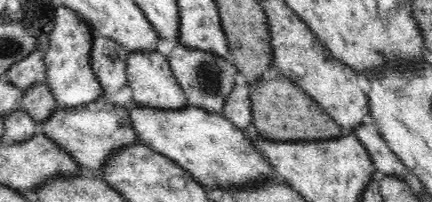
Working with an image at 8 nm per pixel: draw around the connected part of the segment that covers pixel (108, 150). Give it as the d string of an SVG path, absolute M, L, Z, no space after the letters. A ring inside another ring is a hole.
M101 98L89 102L87 105L75 106L74 109L54 110L52 116L46 118L38 126L38 131L42 132L47 138L56 142L65 152L74 157L84 170L93 176L100 176L104 162L124 148L139 142L139 136L134 131L130 113L124 105L103 101Z

